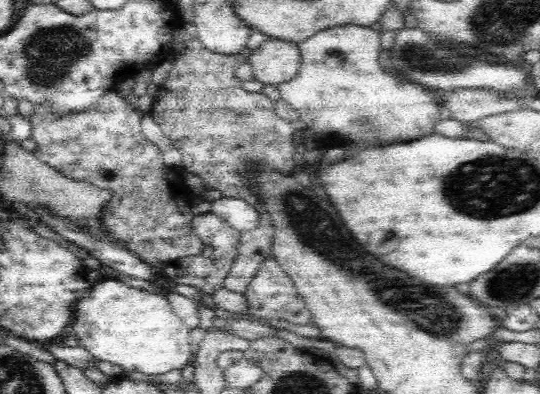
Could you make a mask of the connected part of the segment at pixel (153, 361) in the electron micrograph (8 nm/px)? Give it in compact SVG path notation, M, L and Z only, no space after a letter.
M105 277L90 286L86 295L77 303L69 331L76 335L79 345L87 349L93 359L109 361L128 372L138 371L144 375L162 375L170 373L172 369L186 372L188 362L192 361L190 329L173 312L166 295L137 289L115 278Z

